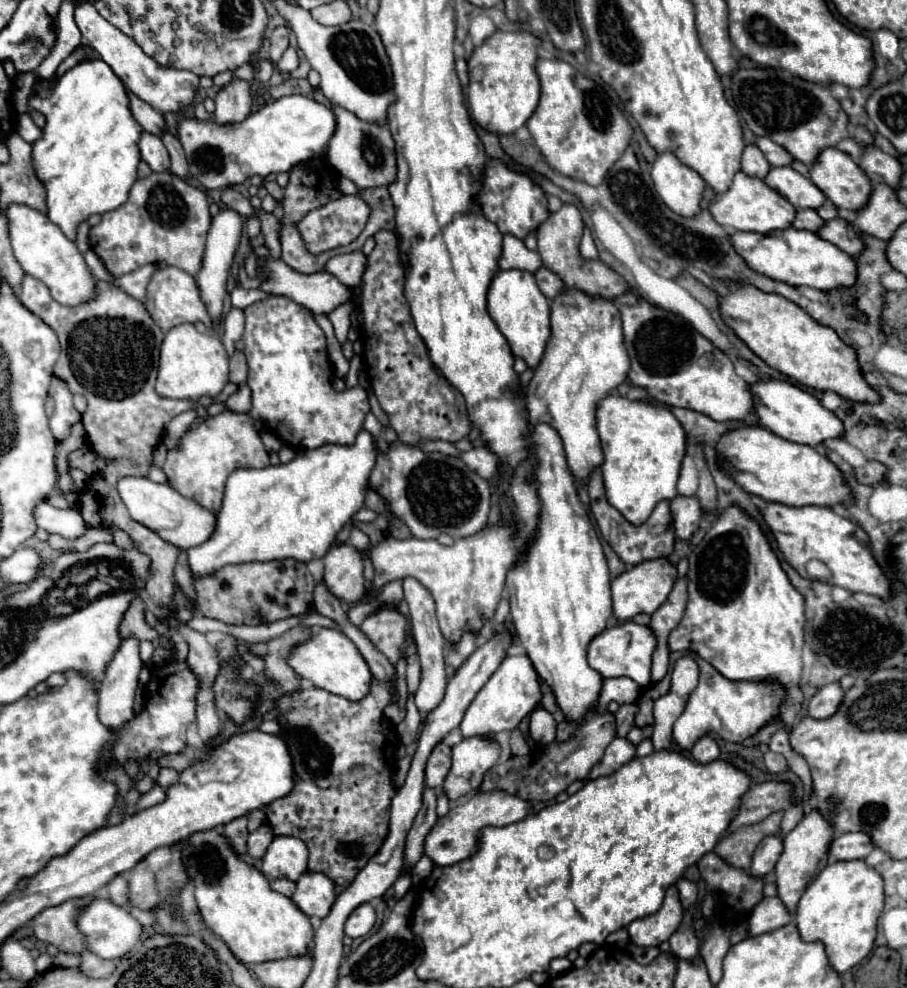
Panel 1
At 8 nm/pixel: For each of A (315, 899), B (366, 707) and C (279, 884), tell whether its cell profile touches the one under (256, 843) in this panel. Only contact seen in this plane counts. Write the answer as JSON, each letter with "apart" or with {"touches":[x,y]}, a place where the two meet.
{"A":"apart","B":{"touches":[271,828]},"C":"apart"}

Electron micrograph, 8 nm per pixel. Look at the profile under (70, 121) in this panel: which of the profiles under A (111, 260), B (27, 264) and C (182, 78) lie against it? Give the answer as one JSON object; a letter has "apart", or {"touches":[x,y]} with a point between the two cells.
{"A":{"touches":[126,199]},"B":{"touches":[59,228]},"C":{"touches":[113,72]}}

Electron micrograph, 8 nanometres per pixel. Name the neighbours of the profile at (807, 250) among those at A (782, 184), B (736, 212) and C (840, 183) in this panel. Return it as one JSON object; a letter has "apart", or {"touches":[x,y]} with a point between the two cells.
{"A":"apart","B":{"touches":[761,233]},"C":"apart"}

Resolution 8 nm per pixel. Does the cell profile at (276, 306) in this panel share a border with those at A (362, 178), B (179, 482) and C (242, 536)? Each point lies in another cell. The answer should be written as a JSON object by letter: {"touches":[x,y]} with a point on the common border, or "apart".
{"A":"apart","B":{"touches":[254,420]},"C":{"touches":[332,443]}}

